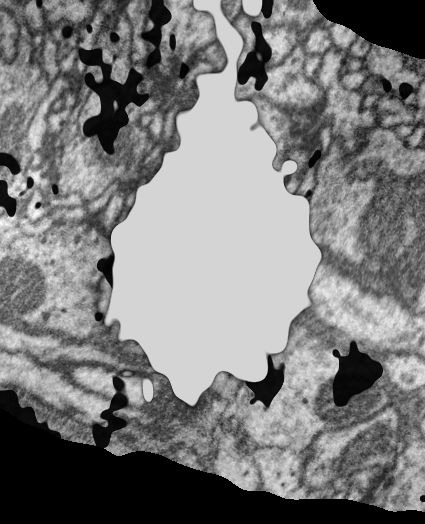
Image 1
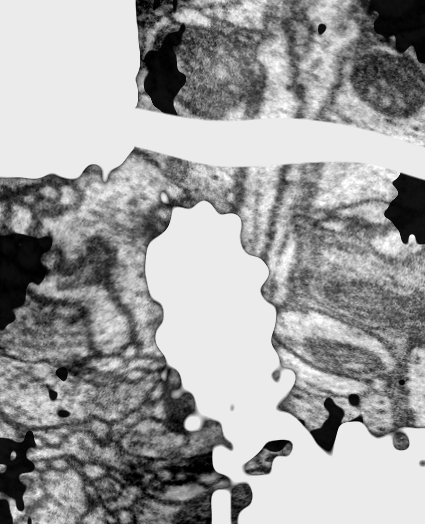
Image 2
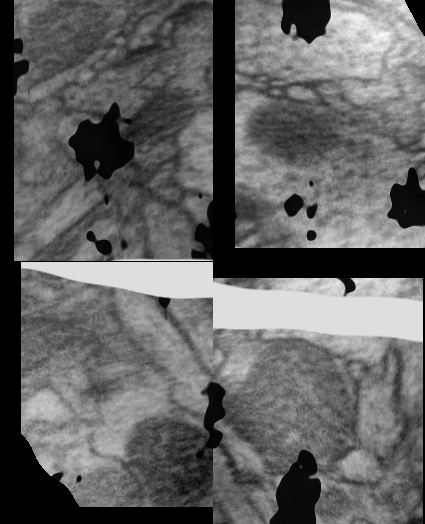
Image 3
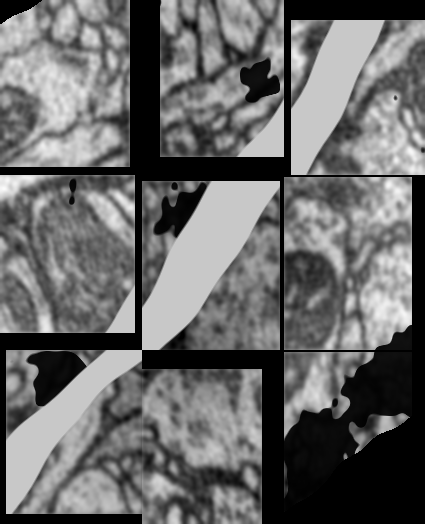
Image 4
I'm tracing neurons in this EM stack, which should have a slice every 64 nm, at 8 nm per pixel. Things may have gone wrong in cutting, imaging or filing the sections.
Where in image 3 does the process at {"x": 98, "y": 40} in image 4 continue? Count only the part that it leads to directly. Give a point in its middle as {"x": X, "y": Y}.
{"x": 79, "y": 379}

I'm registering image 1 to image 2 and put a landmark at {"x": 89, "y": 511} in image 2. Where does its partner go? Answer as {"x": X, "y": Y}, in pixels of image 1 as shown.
{"x": 49, "y": 20}

